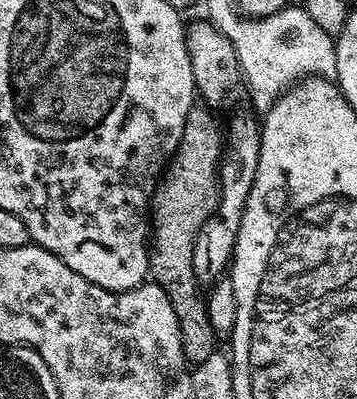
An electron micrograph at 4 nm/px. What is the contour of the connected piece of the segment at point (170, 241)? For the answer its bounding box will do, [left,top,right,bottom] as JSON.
[148,104,226,367]

